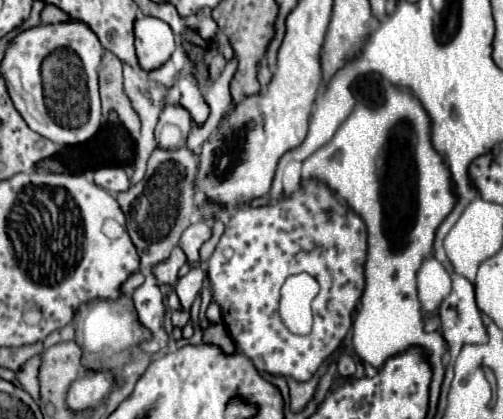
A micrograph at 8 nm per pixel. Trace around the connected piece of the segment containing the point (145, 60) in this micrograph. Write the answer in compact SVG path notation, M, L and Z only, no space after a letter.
M138 18L134 24L134 34L136 58L142 70L152 72L162 68L176 50L172 28L158 18Z

